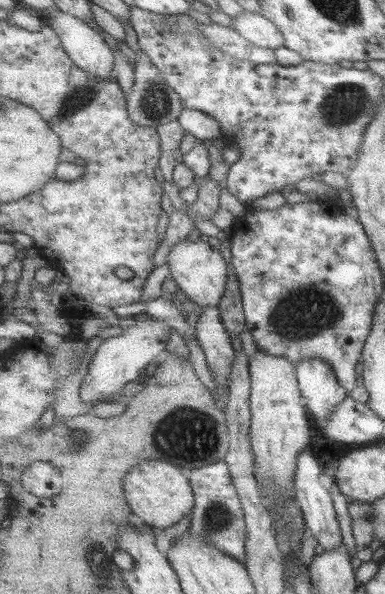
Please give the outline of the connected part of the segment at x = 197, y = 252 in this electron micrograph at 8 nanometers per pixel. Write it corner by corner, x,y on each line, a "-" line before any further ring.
207,238
199,239
197,242
184,239
171,252
169,265
171,278
177,281
179,288
191,298
191,301
198,303
202,310
220,307
228,293
229,263
223,257
223,253
213,247

